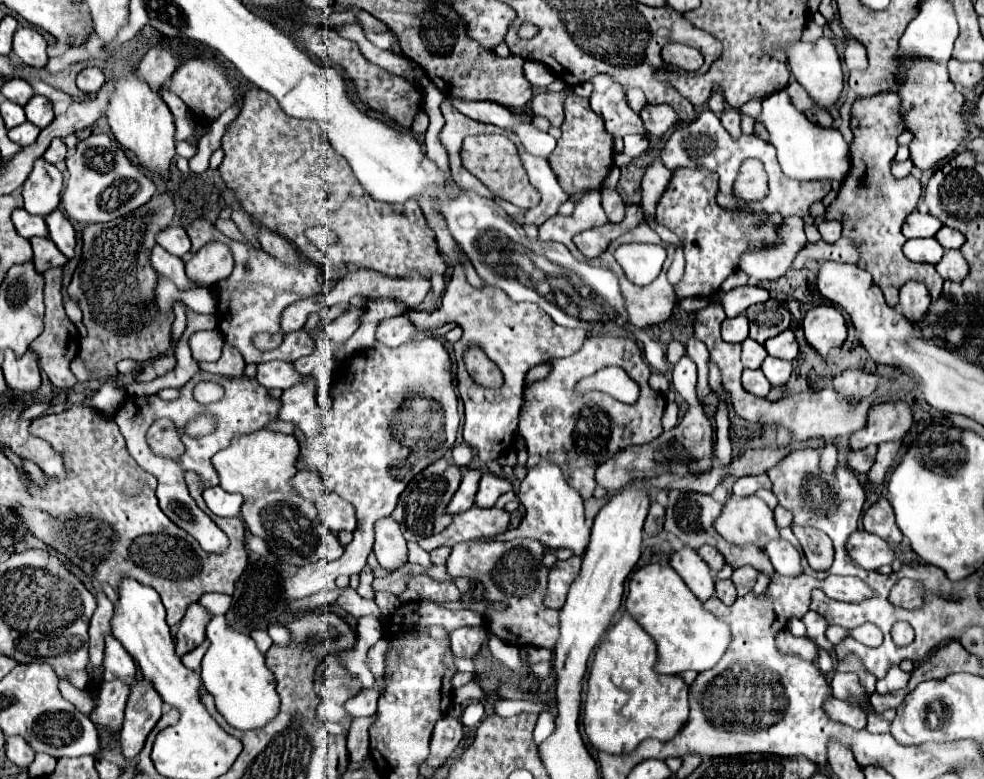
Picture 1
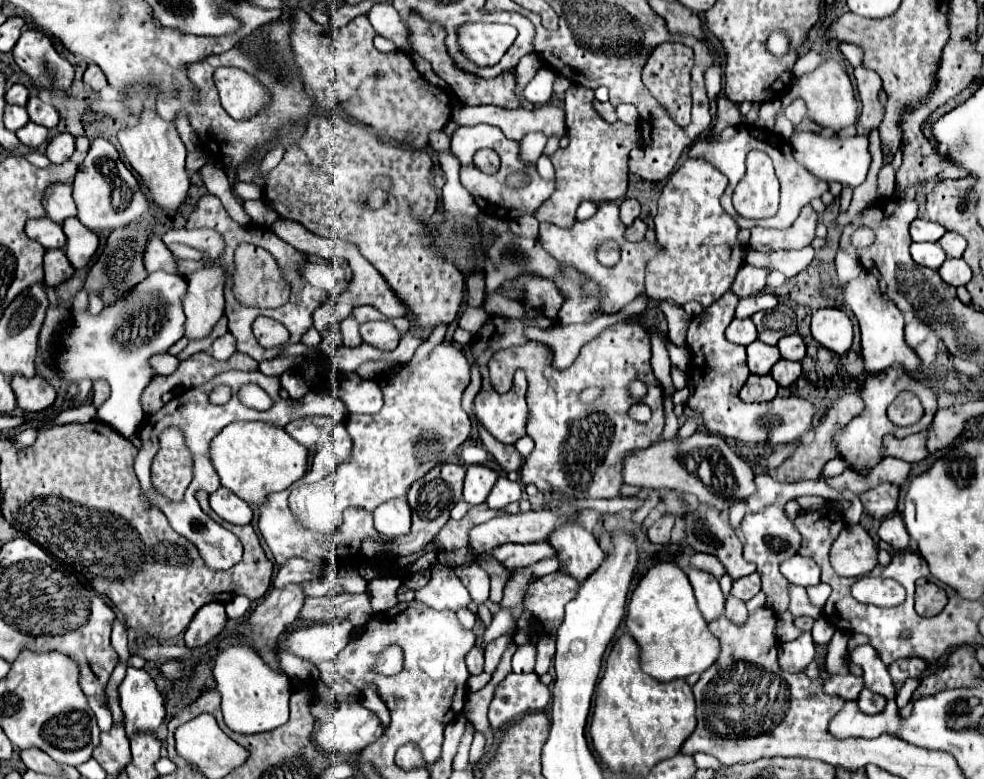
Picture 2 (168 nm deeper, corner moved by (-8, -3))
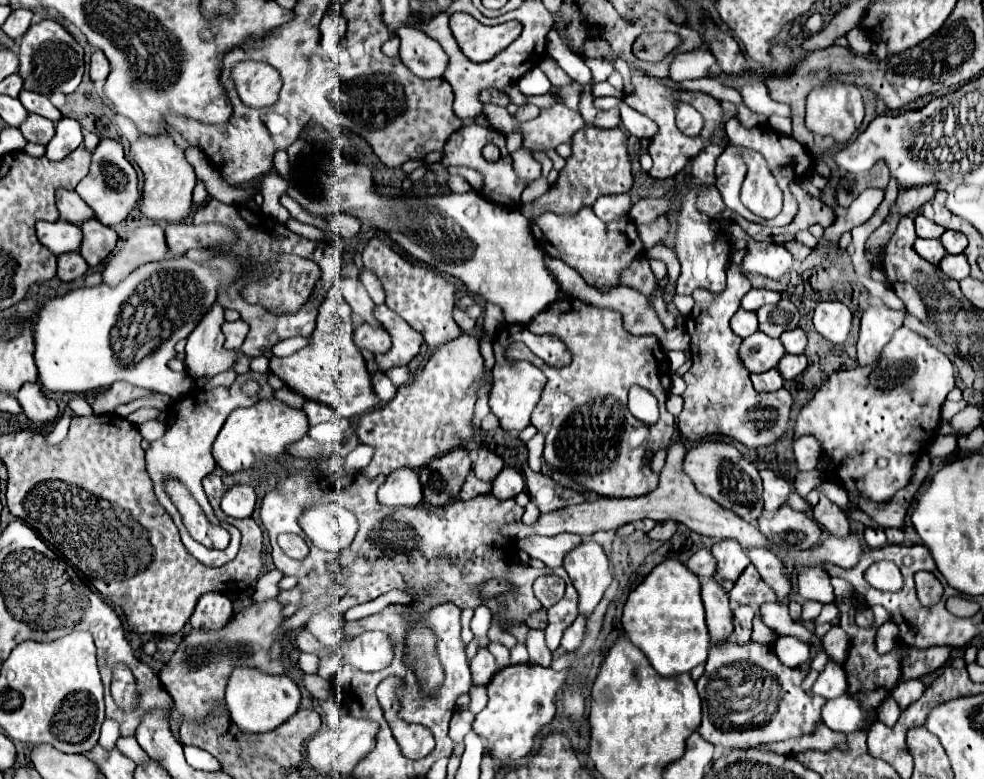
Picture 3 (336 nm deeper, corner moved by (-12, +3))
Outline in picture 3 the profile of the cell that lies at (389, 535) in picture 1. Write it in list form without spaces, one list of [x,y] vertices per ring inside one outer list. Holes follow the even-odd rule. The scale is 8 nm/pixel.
[[[411,468],[395,470],[379,486],[377,498],[379,498],[381,506],[391,506],[391,508],[417,506],[423,500],[421,484],[419,484],[417,474]]]

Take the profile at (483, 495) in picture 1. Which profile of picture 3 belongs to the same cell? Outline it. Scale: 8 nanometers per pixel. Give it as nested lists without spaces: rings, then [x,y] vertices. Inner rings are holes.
[[[505,466],[501,474],[497,476],[497,480],[493,480],[491,494],[497,500],[509,500],[509,498],[515,498],[523,490],[525,490],[525,478],[515,468]]]

